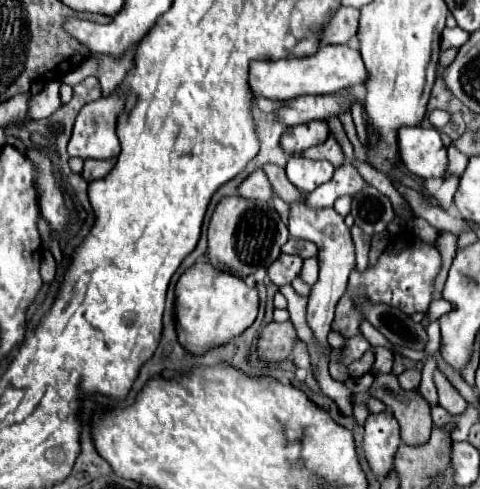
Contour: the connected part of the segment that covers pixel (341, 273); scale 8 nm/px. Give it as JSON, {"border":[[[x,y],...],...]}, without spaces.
{"border":[[[297,200],[289,206],[289,234],[295,238],[303,238],[303,240],[311,240],[317,244],[319,254],[319,280],[317,284],[311,288],[309,294],[309,304],[307,304],[307,324],[313,332],[315,344],[317,344],[317,352],[325,358],[329,358],[331,354],[331,346],[327,342],[327,336],[331,332],[331,322],[333,322],[333,314],[335,314],[335,306],[339,302],[339,298],[345,294],[347,290],[347,280],[349,274],[355,268],[355,248],[353,248],[353,240],[349,234],[349,228],[343,222],[343,216],[339,216],[333,208],[311,208],[307,206],[307,200]]]}

